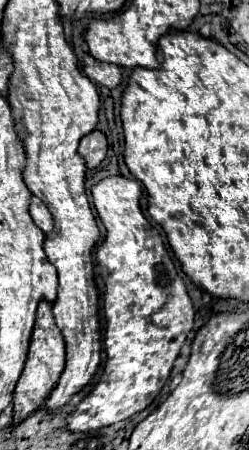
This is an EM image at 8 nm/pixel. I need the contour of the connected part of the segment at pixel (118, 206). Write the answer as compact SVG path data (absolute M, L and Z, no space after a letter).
M122 175L106 177L92 187L94 207L98 217L106 227L106 241L96 251L98 269L106 283L104 289L104 317L106 317L106 333L104 333L104 349L106 349L106 365L98 385L92 393L76 405L76 411L68 419L70 431L92 431L114 425L122 419L128 419L140 411L144 411L156 395L166 385L172 365L194 327L194 307L186 293L184 281L178 277L174 263L164 247L164 241L158 229L144 217L140 209L142 187L136 179L128 179Z

